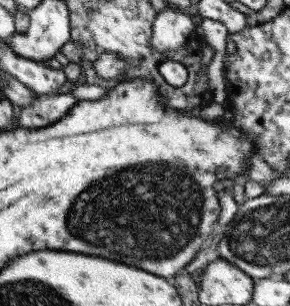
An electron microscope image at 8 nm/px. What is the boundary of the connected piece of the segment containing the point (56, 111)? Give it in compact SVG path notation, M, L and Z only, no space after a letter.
M64 93L54 96L38 96L26 108L18 109L16 126L25 129L41 129L58 121L78 103L78 99Z

